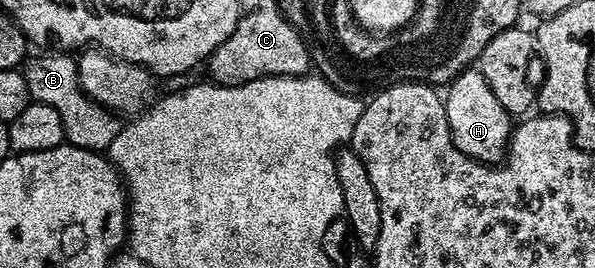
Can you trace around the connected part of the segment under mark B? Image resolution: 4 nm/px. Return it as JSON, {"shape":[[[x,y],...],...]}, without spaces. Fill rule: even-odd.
{"shape":[[[66,53],[40,55],[42,56],[34,59],[29,58],[22,71],[31,100],[35,104],[50,106],[59,112],[67,144],[94,152],[109,150],[121,129],[121,120],[111,110],[95,104],[83,92],[79,86],[77,62],[73,56]]]}

